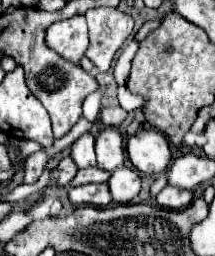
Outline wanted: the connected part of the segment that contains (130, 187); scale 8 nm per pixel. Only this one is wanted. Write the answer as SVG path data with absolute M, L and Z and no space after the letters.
M117 167L107 185L115 203L129 203L141 189L141 175L129 167Z

